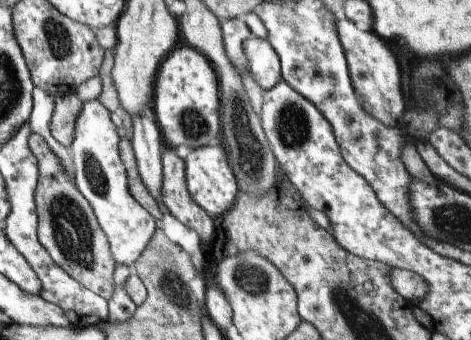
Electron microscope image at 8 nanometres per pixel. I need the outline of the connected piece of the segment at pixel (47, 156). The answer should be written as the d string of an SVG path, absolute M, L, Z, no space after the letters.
M30 134L28 147L37 159L39 171L35 191L39 243L67 275L108 302L115 289L113 273L116 265L109 251L109 241L101 231L93 209L77 189L75 178L73 180L66 174L41 135Z

